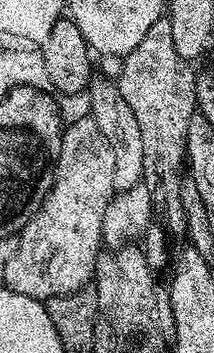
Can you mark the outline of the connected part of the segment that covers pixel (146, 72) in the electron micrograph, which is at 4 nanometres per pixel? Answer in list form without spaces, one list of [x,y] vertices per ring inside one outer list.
[[[167,16],[151,26],[150,32],[142,36],[142,44],[138,44],[138,48],[123,55],[121,76],[115,79],[115,84],[122,92],[122,100],[130,104],[130,112],[134,112],[138,128],[142,128],[145,167],[185,165],[190,120],[198,112],[198,74],[192,69],[193,63],[178,56],[178,48],[174,48],[174,35],[170,32]]]

